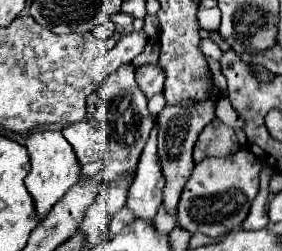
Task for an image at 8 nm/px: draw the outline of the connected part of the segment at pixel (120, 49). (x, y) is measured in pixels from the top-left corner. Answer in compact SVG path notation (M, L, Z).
M143 30L141 32L123 34L121 40L117 42L117 46L105 54L105 60L107 60L105 74L113 74L113 72L117 72L119 66L131 64L131 60L137 54L141 54L141 50L145 48L145 44L147 44L147 36L145 36Z

